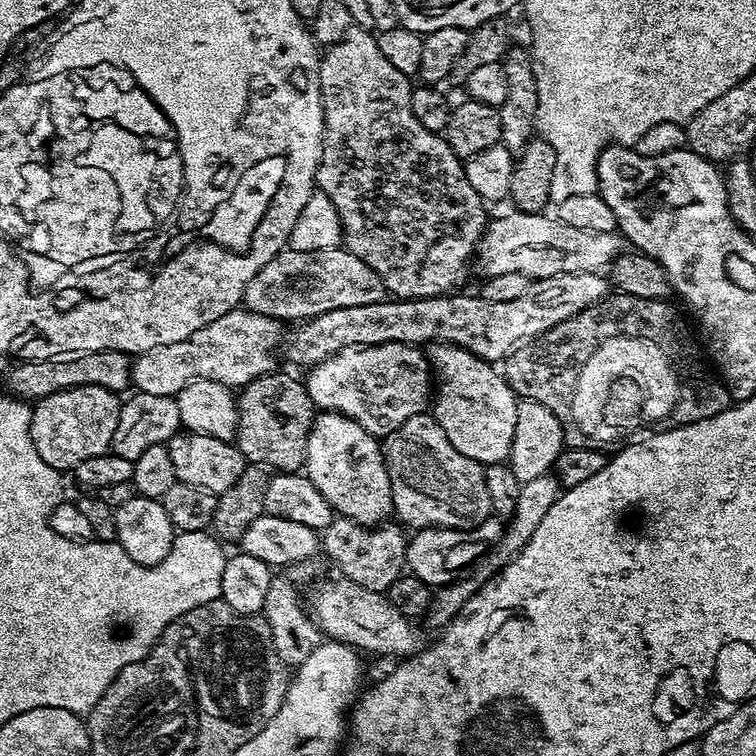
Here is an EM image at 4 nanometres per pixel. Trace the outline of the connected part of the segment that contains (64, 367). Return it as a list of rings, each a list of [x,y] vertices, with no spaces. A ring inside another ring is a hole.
[[[114,350],[67,352],[54,354],[48,360],[16,362],[11,366],[13,368],[8,372],[7,391],[25,402],[35,402],[43,396],[74,386],[102,386],[117,394],[127,393],[132,388],[132,360],[126,352]]]

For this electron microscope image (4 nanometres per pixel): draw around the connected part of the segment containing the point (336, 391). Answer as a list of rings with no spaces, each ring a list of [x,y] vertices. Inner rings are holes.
[[[398,342],[366,344],[363,348],[344,348],[338,354],[311,365],[307,372],[308,393],[317,409],[342,414],[358,422],[358,426],[362,426],[371,436],[377,438],[389,436],[391,432],[398,430],[398,426],[402,426],[406,418],[421,415],[429,407],[430,389],[434,384],[427,355],[417,345]]]

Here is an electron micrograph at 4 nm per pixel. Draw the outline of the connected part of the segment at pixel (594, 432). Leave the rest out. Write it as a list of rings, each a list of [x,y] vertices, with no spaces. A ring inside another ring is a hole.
[[[609,294],[594,306],[590,306],[570,318],[566,318],[566,322],[558,322],[558,326],[546,330],[541,336],[535,336],[533,340],[527,340],[520,347],[515,348],[503,361],[502,375],[517,397],[538,402],[542,406],[549,408],[554,415],[561,418],[566,417],[566,420],[566,415],[568,415],[569,421],[567,420],[567,423],[569,425],[572,423],[588,439],[585,441],[595,442],[600,446],[612,444],[615,440],[620,440],[619,442],[627,441],[645,430],[678,428],[682,424],[693,424],[699,420],[714,418],[718,414],[722,414],[733,403],[732,395],[728,393],[725,381],[715,375],[712,377],[708,373],[707,366],[700,361],[700,356],[696,353],[696,344],[694,341],[688,340],[688,328],[683,318],[676,313],[676,308],[672,305],[672,302],[668,300],[647,300],[646,298],[638,298],[627,294]]]

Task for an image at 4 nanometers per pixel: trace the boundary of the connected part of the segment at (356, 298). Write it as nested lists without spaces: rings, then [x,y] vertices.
[[[288,248],[270,258],[244,291],[243,307],[249,312],[264,312],[281,321],[303,322],[330,310],[350,306],[370,306],[385,299],[386,289],[382,278],[362,258],[347,248],[326,250],[294,250]]]

